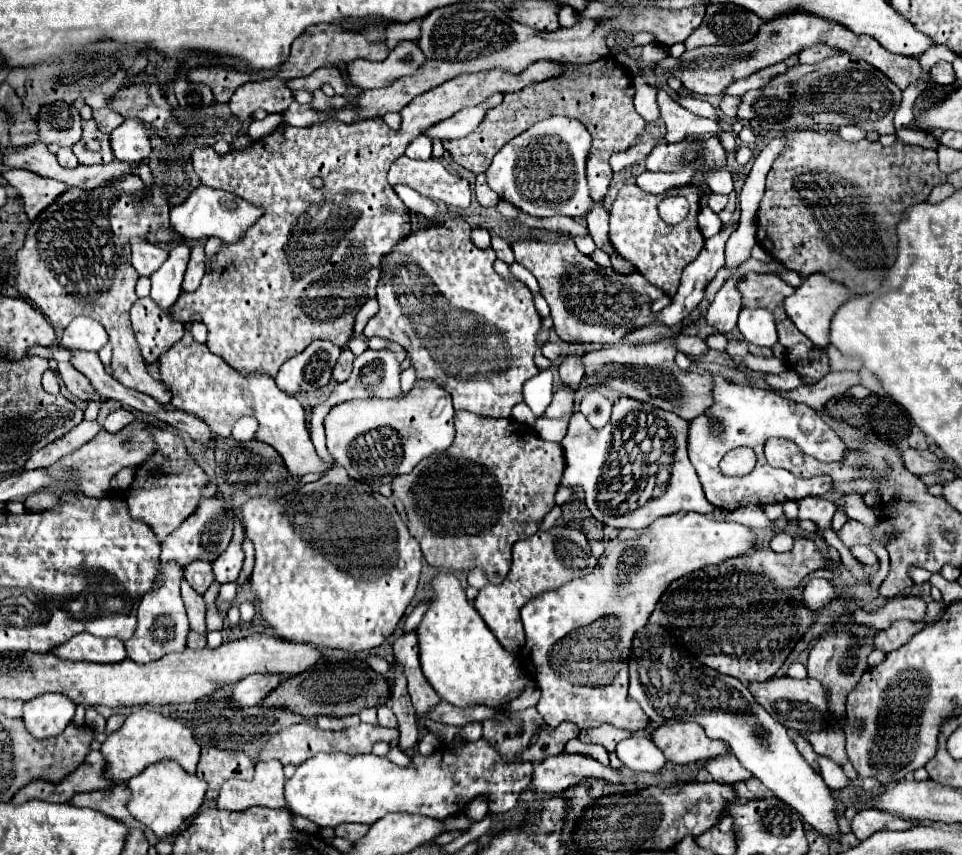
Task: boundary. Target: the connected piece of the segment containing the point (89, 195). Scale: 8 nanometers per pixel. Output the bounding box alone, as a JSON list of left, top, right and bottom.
[16,175,178,405]

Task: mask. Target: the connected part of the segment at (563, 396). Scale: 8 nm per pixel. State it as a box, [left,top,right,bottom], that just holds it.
[544,385,576,419]

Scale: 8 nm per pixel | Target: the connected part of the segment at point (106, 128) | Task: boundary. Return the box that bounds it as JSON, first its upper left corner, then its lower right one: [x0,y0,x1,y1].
[94,107,124,133]

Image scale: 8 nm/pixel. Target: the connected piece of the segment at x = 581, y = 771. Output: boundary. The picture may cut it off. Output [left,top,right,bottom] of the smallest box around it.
[532,753,622,797]

